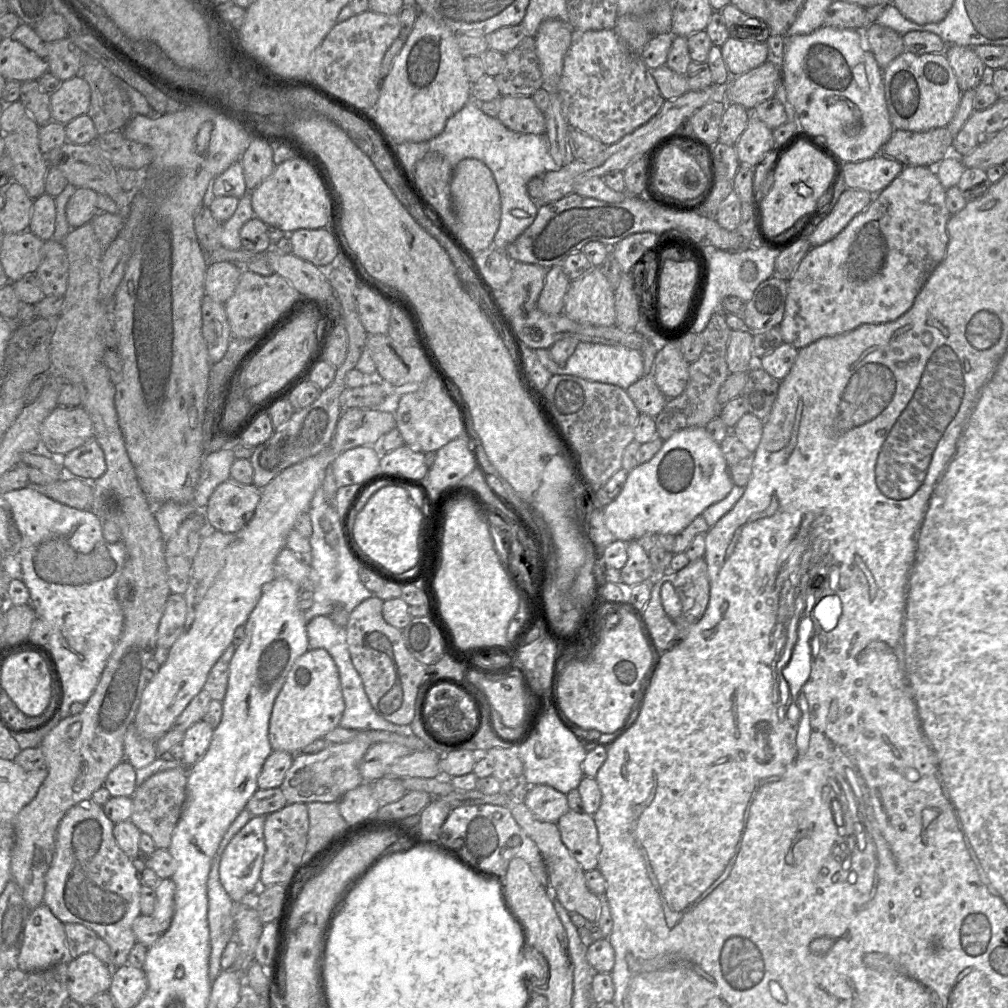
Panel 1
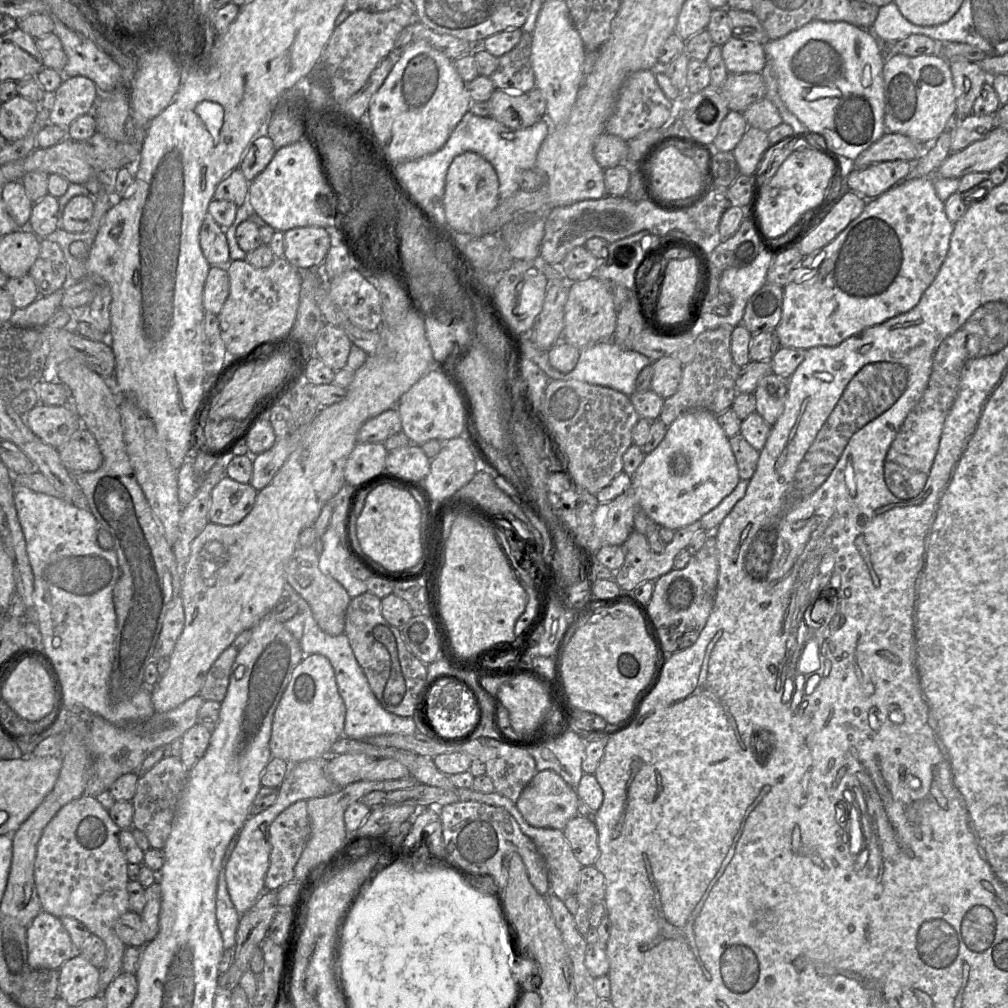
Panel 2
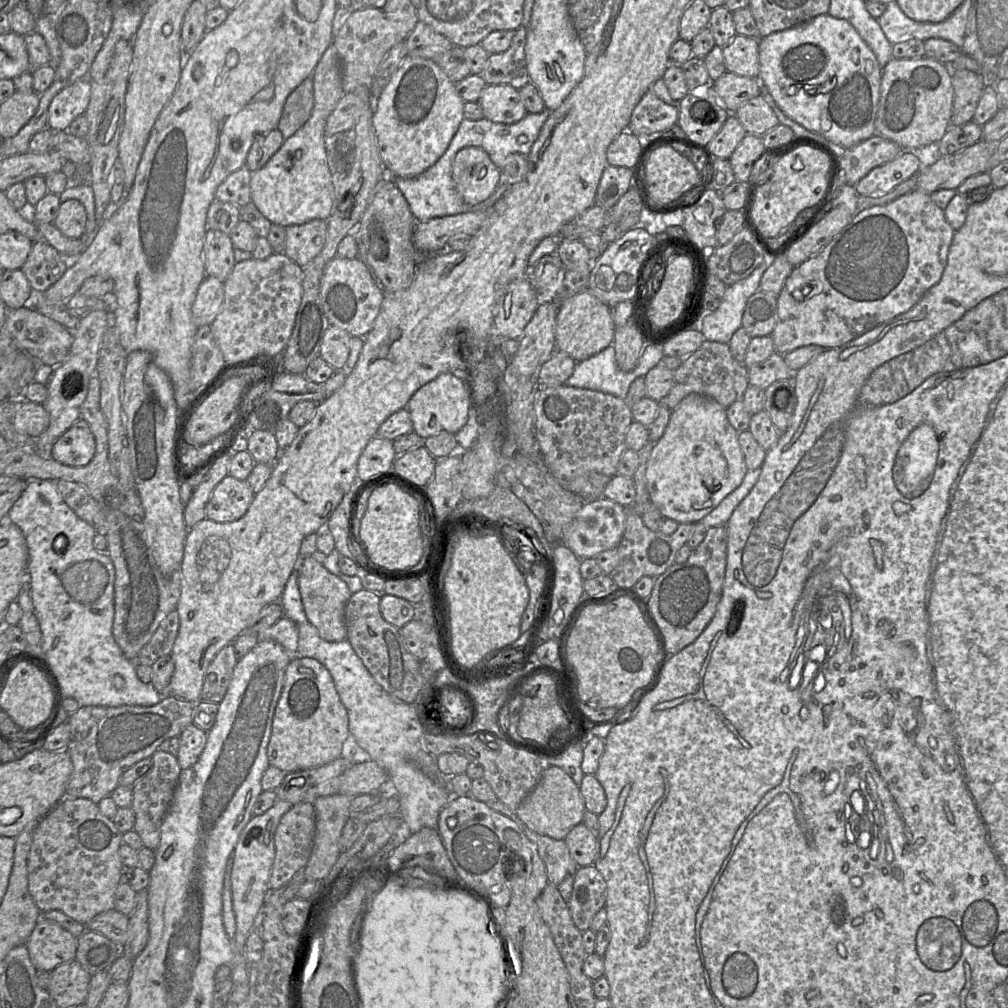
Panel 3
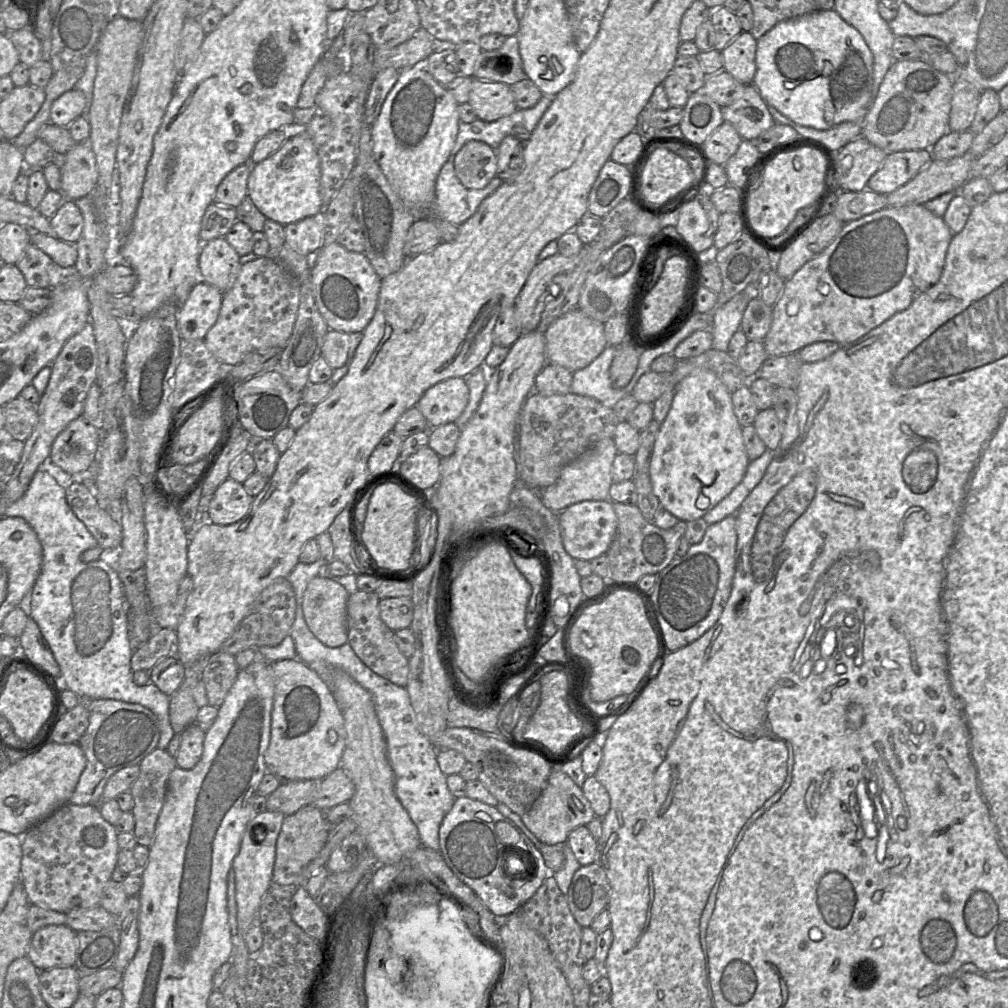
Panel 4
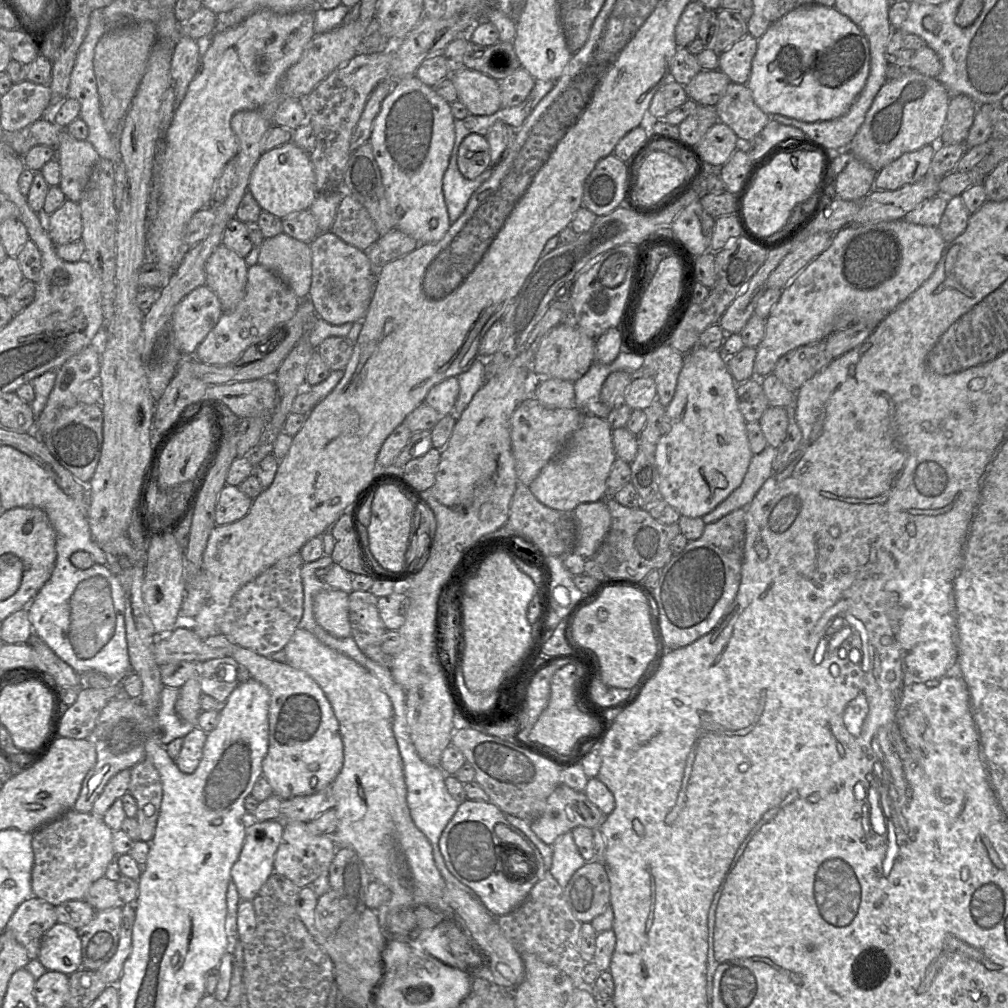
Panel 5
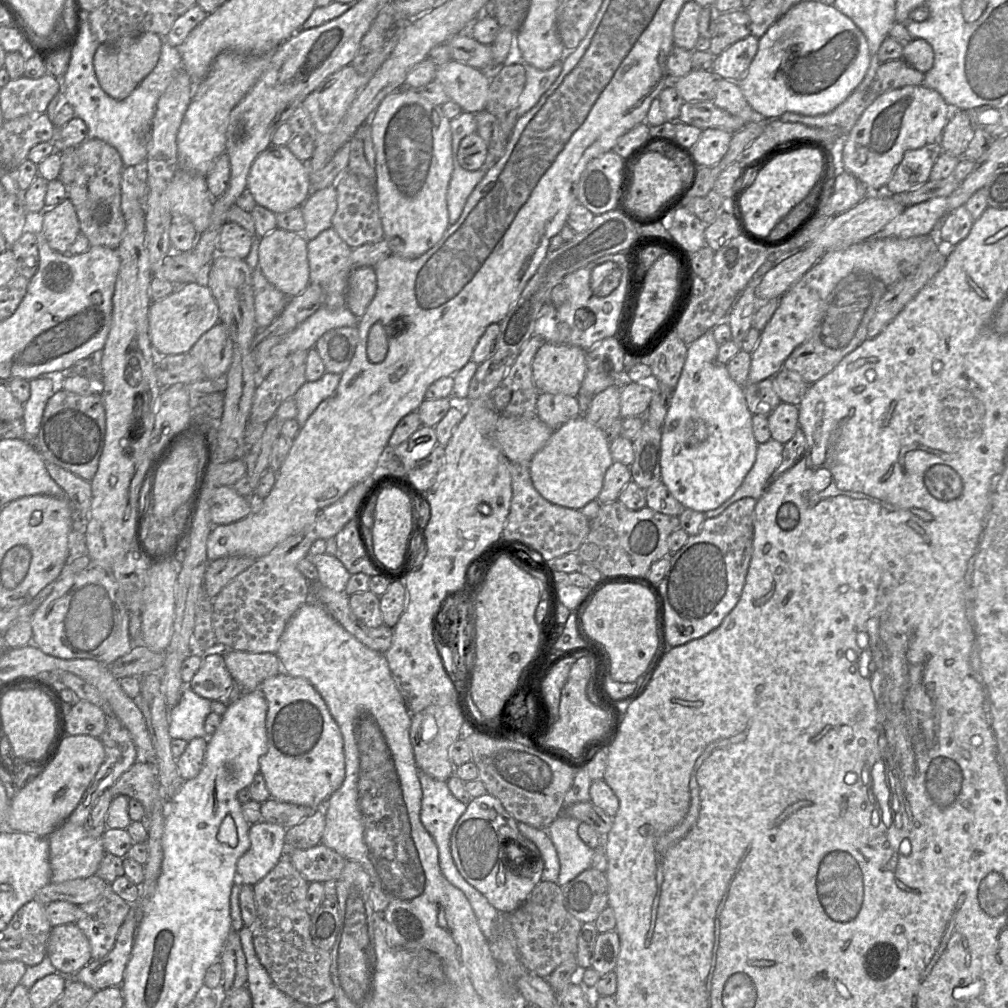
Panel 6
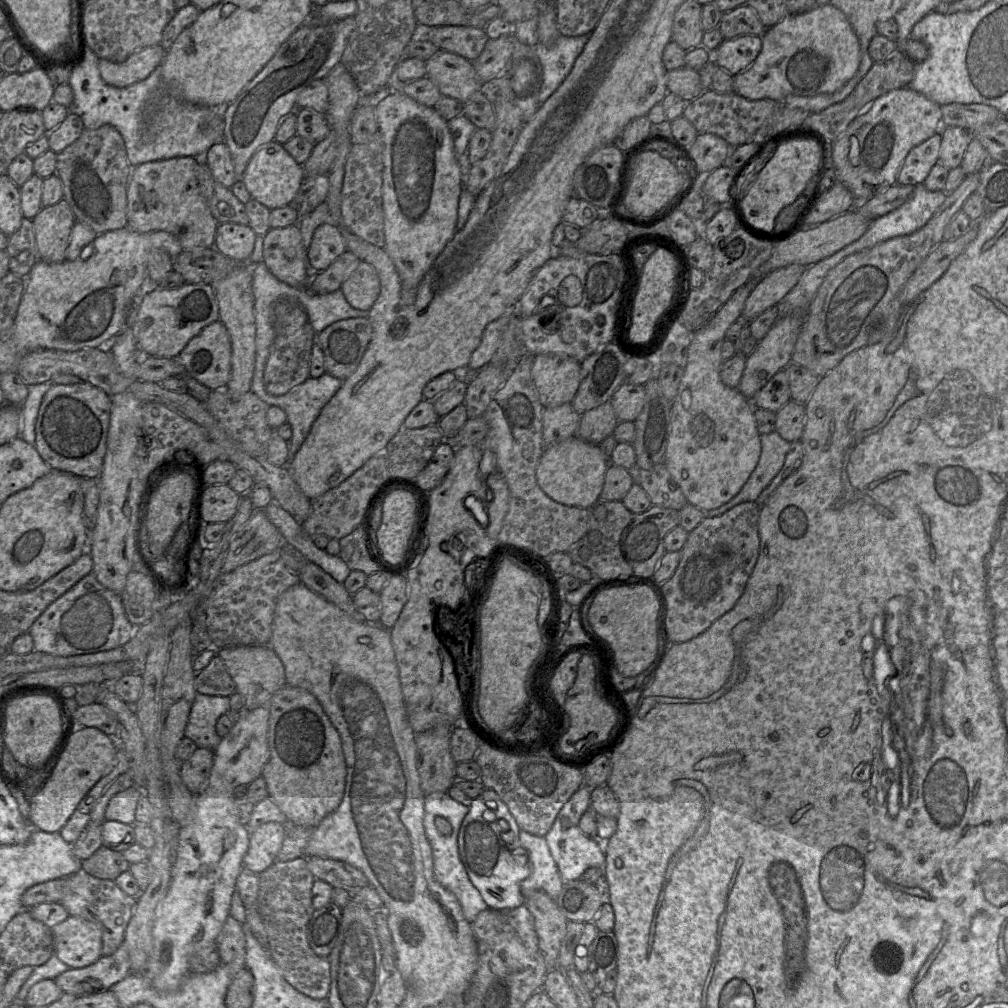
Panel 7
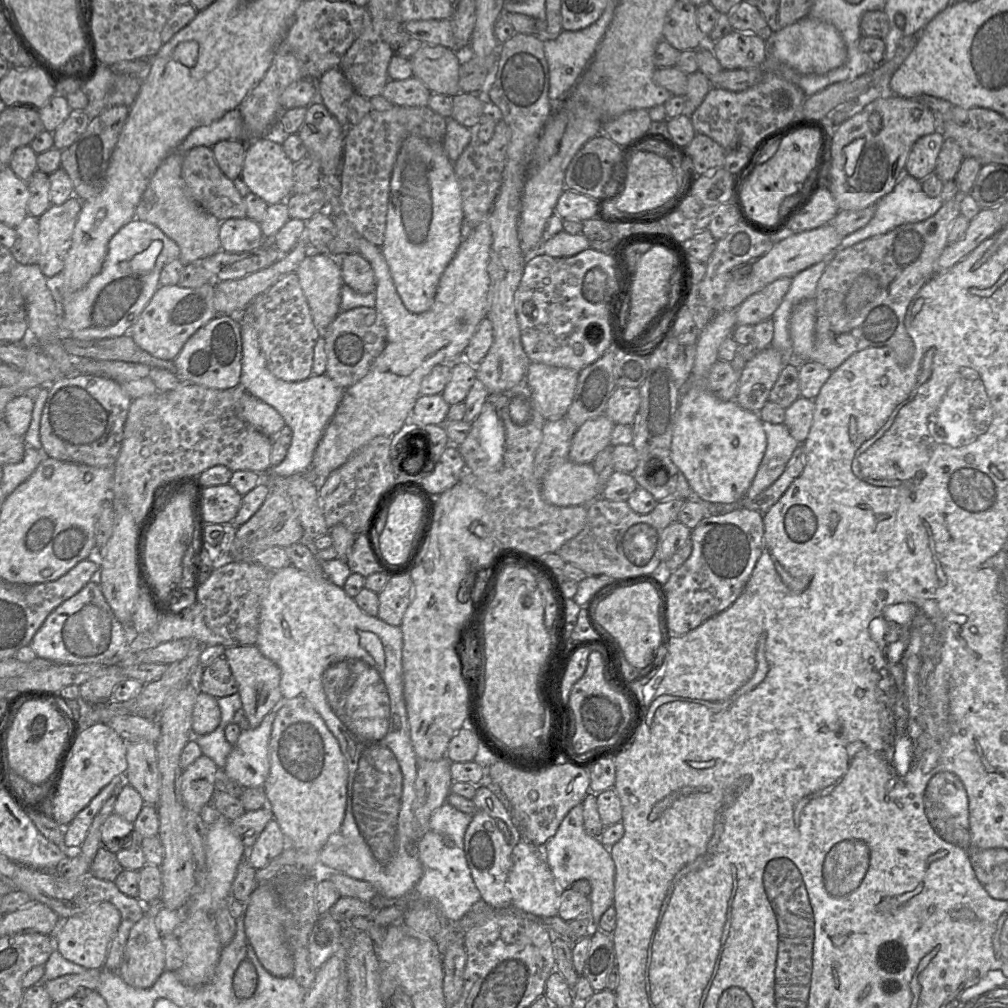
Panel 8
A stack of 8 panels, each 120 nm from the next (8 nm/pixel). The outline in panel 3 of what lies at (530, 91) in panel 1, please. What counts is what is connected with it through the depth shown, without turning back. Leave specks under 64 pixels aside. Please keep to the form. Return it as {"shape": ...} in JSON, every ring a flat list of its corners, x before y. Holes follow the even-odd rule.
{"shape":[[520,26,515,31,512,43,506,51,489,55,484,70,479,74,487,85,507,84,519,90,530,82,525,57,526,36,527,28]]}

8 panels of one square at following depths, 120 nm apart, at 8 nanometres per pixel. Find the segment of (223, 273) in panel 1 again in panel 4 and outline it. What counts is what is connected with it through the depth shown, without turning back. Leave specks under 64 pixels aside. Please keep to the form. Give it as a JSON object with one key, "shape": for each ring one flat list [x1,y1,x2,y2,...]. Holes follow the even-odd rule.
{"shape":[[198,280,176,314,177,328,183,341,204,339,215,324,222,305,223,292]]}

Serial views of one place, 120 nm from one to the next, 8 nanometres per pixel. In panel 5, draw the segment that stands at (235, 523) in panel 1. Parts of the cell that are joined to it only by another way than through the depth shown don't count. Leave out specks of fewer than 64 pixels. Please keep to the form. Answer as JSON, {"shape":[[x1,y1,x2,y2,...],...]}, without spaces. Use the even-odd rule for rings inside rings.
{"shape":[[226,484,219,493,215,507,216,525,230,524,243,518,249,512,252,501,239,486]]}

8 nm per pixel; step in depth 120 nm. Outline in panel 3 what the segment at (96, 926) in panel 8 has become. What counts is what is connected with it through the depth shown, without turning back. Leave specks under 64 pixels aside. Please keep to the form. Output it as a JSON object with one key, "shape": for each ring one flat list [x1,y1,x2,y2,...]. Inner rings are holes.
{"shape":[[45,918,37,922,25,945,37,970,51,972,57,966,76,959,77,938]]}

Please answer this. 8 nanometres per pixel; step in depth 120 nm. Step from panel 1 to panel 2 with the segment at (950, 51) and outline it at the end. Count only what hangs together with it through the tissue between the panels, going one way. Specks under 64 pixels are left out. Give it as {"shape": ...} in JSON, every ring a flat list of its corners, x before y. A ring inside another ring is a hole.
{"shape":[[949,62,955,87,956,117,960,120,970,115,976,98,980,95,983,85,993,86,993,75,988,75,977,62]]}

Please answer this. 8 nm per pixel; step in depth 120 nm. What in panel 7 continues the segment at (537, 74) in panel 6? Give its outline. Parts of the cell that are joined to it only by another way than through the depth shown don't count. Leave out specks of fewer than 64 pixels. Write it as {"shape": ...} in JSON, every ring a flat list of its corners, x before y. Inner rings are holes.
{"shape":[[591,33,574,37,559,35,550,45,532,46,535,48,543,71,543,84,539,94,540,105,556,91,569,75,590,36]]}

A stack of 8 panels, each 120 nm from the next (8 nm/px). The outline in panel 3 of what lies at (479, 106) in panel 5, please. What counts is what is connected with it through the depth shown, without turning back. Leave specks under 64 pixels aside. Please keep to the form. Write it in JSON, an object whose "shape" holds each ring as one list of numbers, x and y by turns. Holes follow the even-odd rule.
{"shape":[[507,84,486,85,477,102,484,118,497,123,513,124,527,114,519,90]]}

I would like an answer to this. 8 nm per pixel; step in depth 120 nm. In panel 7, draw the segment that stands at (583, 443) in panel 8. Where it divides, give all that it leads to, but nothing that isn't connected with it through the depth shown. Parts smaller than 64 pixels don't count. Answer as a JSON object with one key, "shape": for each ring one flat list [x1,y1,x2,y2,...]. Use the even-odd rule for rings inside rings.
{"shape":[[611,401,588,410,581,416,576,435,592,444,600,444,605,438,613,435,619,423]]}

